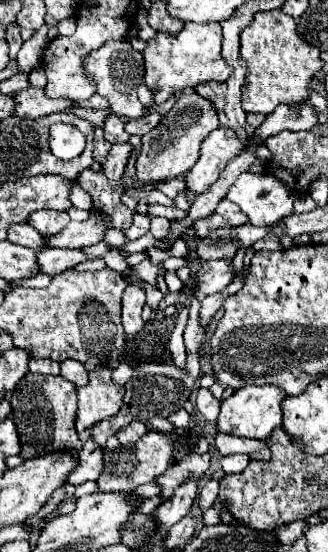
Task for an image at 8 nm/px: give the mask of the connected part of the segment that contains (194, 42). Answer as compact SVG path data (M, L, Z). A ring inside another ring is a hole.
M186 23L178 35L156 33L144 49L146 85L154 91L156 103L164 103L172 91L186 91L202 81L226 81L234 71L222 57L222 27L220 23Z

